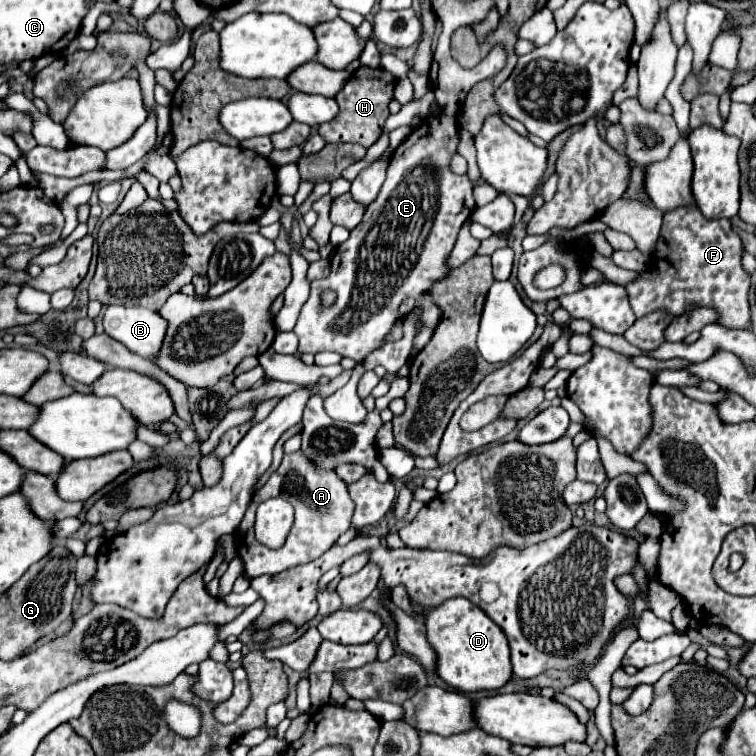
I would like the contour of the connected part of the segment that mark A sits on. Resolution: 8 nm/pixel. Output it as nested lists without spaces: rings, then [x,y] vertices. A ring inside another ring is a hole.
[[[294,452],[284,456],[280,468],[268,478],[268,482],[254,494],[240,526],[234,536],[234,544],[238,550],[238,556],[244,564],[244,574],[252,580],[262,574],[280,574],[284,570],[296,568],[300,564],[316,560],[320,554],[324,554],[328,548],[334,546],[334,542],[350,528],[350,520],[354,514],[354,502],[348,498],[346,484],[336,476],[336,472],[318,472],[304,462],[304,454]],[[268,498],[284,498],[294,506],[296,522],[292,526],[292,532],[288,534],[288,540],[282,548],[272,550],[264,544],[260,544],[254,536],[254,514],[258,504],[262,504]]]

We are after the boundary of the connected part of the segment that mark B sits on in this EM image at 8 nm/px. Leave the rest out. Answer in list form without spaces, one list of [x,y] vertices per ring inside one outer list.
[[[108,306],[104,312],[104,330],[130,352],[144,358],[156,358],[168,330],[168,320],[148,308]]]

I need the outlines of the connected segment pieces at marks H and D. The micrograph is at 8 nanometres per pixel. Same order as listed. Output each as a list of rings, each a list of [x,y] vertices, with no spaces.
[[[358,68],[344,86],[344,90],[340,90],[340,94],[336,96],[336,102],[340,106],[338,116],[328,124],[320,124],[318,134],[326,142],[356,142],[364,148],[370,148],[380,138],[382,126],[390,116],[388,102],[394,98],[394,84],[394,76],[386,70]]]
[[[450,598],[436,610],[428,612],[426,634],[438,654],[436,672],[452,688],[460,692],[498,690],[512,678],[510,646],[504,630],[468,598]]]

